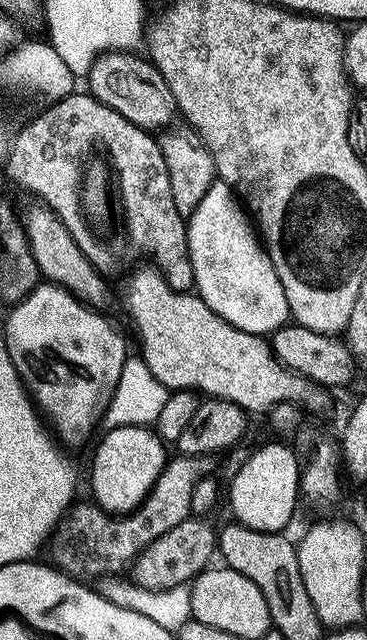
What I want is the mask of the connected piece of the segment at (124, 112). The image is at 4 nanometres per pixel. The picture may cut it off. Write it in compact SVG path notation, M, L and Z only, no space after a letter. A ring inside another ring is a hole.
M111 52L98 55L88 75L88 92L100 104L112 108L112 112L120 112L124 120L132 120L140 128L151 132L161 131L169 127L176 118L174 97L154 63L145 57L137 58L134 52Z

